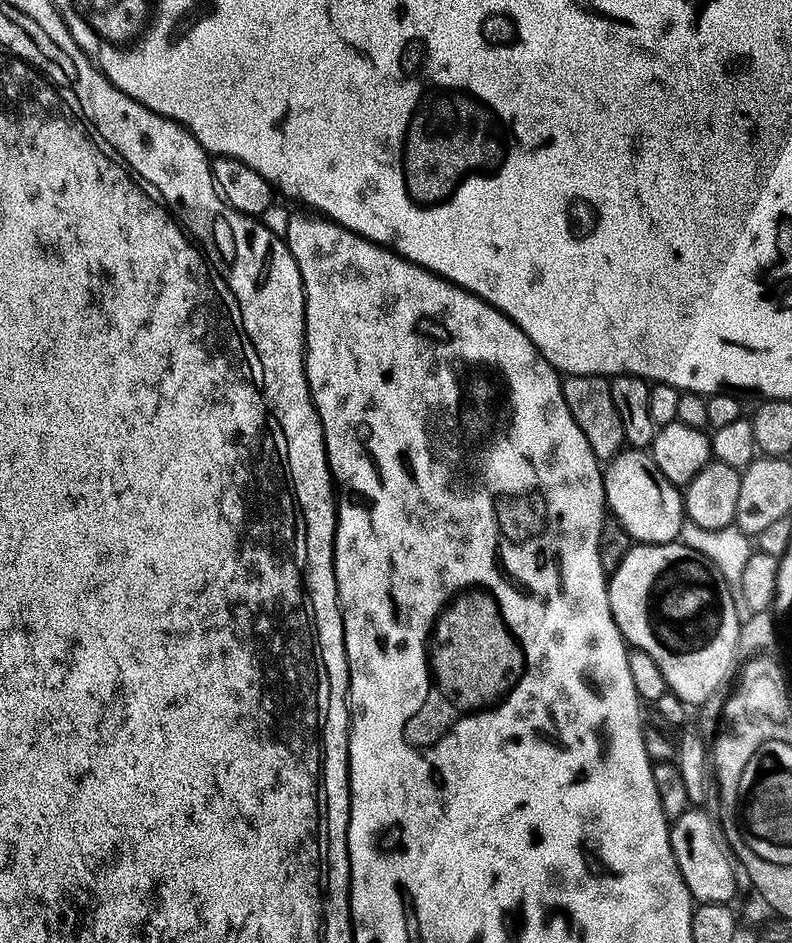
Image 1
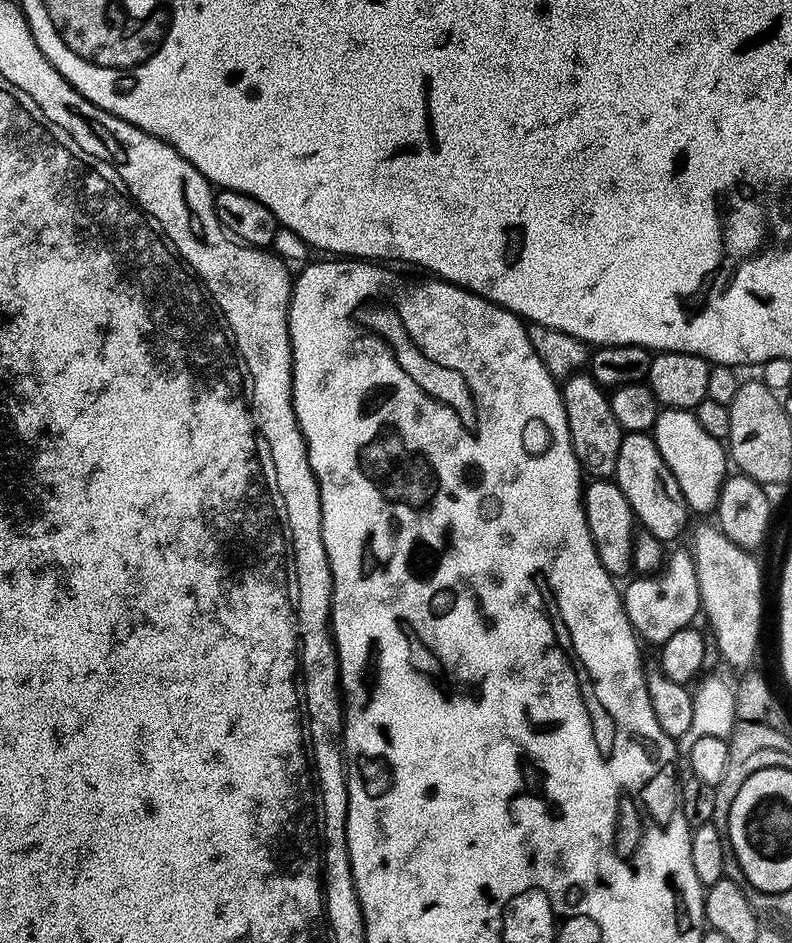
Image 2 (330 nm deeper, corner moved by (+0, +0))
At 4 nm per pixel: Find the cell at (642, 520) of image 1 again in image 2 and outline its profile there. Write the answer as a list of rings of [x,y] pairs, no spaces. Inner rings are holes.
[[[630,432],[618,446],[618,466],[614,482],[626,494],[639,527],[661,542],[676,540],[688,524],[690,509],[670,466],[662,458],[655,439],[646,432]]]

